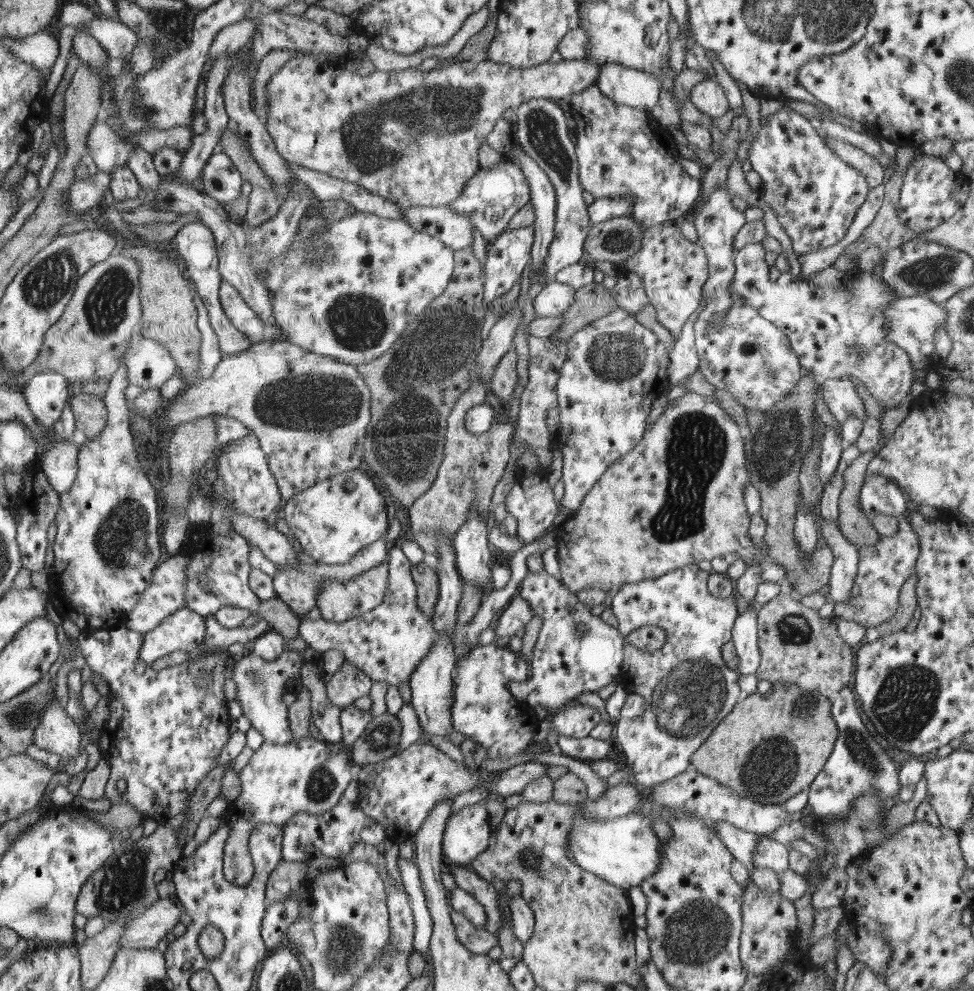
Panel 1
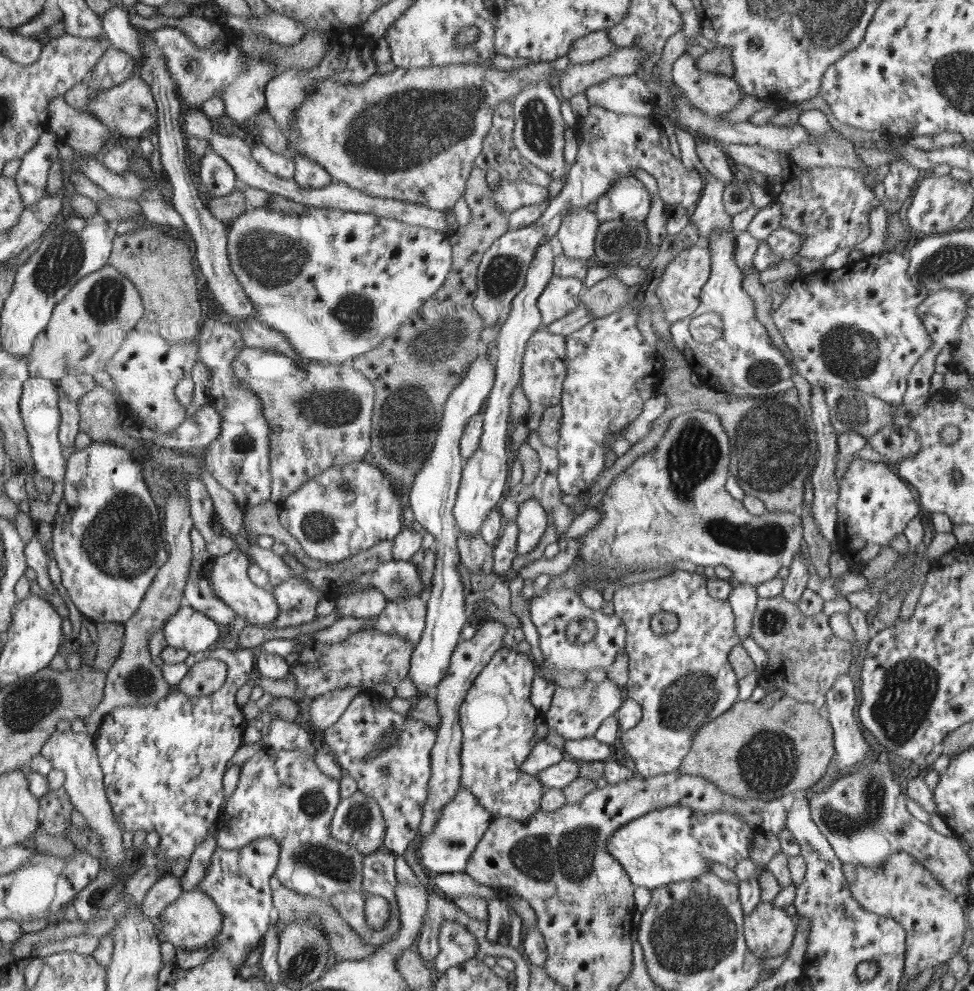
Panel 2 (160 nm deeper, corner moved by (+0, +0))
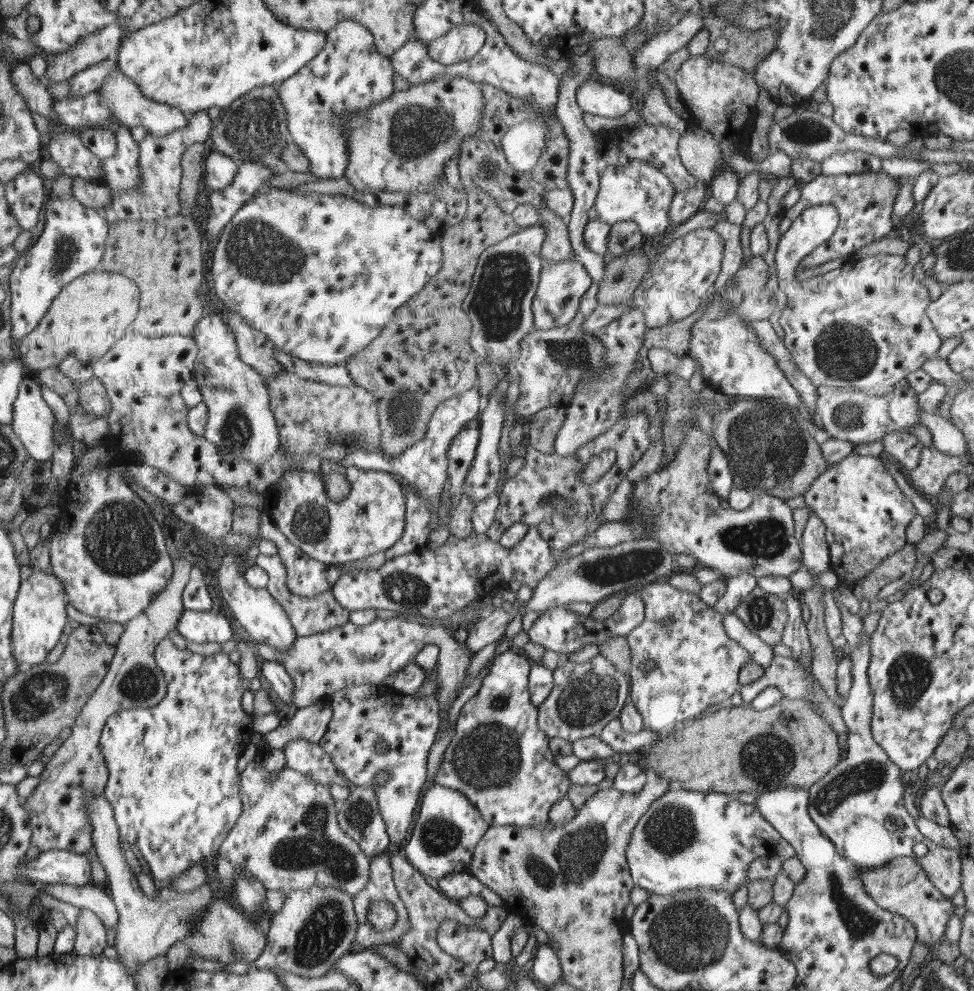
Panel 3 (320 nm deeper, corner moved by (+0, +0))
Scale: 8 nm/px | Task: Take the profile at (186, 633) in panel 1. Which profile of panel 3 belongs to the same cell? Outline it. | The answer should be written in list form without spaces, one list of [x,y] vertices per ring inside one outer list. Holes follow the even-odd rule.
[[[184,610],[183,616],[177,624],[178,632],[190,642],[228,642],[237,633],[234,625],[230,626],[230,620],[224,618],[218,612],[196,612],[192,610]]]

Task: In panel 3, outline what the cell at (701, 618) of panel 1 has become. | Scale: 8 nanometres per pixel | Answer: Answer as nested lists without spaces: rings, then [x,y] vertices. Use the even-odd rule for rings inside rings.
[[[661,579],[634,588],[645,602],[645,619],[629,632],[627,641],[631,650],[631,684],[629,698],[643,718],[643,731],[655,732],[659,739],[666,738],[676,729],[692,722],[694,716],[706,711],[711,704],[725,706],[739,690],[740,669],[751,661],[750,653],[732,640],[724,630],[723,616],[697,594],[680,591]]]

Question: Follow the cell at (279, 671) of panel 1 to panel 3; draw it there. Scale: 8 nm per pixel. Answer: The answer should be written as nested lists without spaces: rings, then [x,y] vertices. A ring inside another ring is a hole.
[[[304,739],[290,741],[284,749],[287,765],[322,785],[345,785],[344,778],[336,768],[331,756],[319,746]]]

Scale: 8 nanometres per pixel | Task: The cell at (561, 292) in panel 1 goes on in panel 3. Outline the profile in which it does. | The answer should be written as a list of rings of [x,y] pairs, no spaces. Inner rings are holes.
[[[564,260],[558,264],[543,264],[539,275],[539,287],[531,305],[534,329],[549,330],[570,324],[576,314],[579,314],[580,300],[591,288],[591,280],[590,273],[579,261]]]

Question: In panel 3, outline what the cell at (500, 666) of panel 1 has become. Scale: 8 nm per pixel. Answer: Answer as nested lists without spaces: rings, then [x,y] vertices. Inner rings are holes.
[[[513,649],[496,656],[493,663],[488,668],[488,673],[482,678],[480,689],[461,708],[455,723],[456,736],[450,740],[448,750],[446,750],[446,754],[444,754],[444,760],[442,760],[442,764],[440,764],[440,772],[436,774],[437,784],[444,785],[446,788],[451,788],[457,792],[463,793],[464,796],[468,798],[468,801],[472,802],[472,805],[480,810],[484,820],[492,827],[505,826],[526,828],[528,826],[533,826],[533,828],[541,828],[541,826],[545,826],[545,824],[550,821],[548,819],[548,813],[551,812],[552,805],[556,805],[558,800],[562,799],[562,797],[566,797],[566,793],[568,793],[570,787],[570,780],[568,780],[566,772],[562,772],[560,766],[556,766],[554,756],[552,756],[552,752],[550,752],[550,748],[548,748],[550,742],[548,742],[547,733],[544,733],[539,727],[539,724],[536,724],[536,704],[534,706],[530,704],[531,694],[528,694],[528,670],[531,670],[528,660],[526,660],[524,656],[520,656],[520,654],[514,654]]]

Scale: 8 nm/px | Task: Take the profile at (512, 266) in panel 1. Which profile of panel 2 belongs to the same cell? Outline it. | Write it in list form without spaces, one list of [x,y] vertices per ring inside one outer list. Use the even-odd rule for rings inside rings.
[[[590,104],[589,115],[580,117],[576,130],[582,139],[562,190],[550,201],[536,222],[526,228],[508,230],[484,253],[483,264],[479,265],[474,307],[476,313],[484,318],[486,328],[500,322],[504,324],[508,319],[512,301],[526,285],[528,267],[534,261],[541,242],[555,238],[567,214],[602,198],[619,178],[634,175],[636,168],[646,170],[656,178],[664,204],[675,204],[676,207],[682,205],[689,210],[694,208],[703,193],[702,175],[689,170],[672,155],[668,136],[662,131],[660,123],[650,116],[620,114]]]

